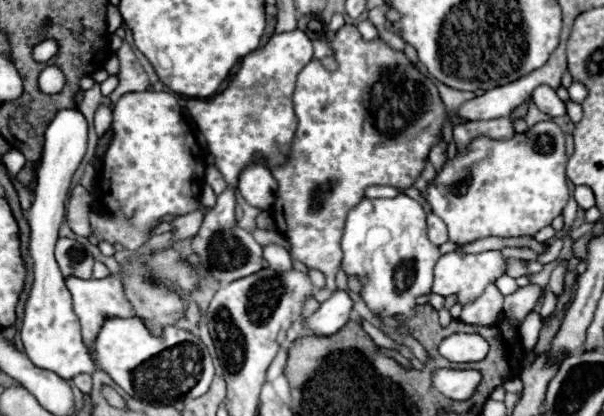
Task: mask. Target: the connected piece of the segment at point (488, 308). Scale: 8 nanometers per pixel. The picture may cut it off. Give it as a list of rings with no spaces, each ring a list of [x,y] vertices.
[[[488,284],[482,296],[462,306],[460,318],[468,324],[482,324],[482,326],[496,324],[502,312],[502,302],[504,302],[504,296],[498,292],[498,288],[494,284]]]

